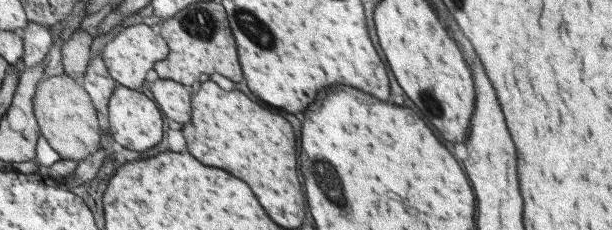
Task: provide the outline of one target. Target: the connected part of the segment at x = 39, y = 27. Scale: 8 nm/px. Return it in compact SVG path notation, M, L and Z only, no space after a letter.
M28 22L28 26L21 31L25 43L24 63L25 67L32 67L40 62L50 52L50 46L54 42L49 27L36 22Z

